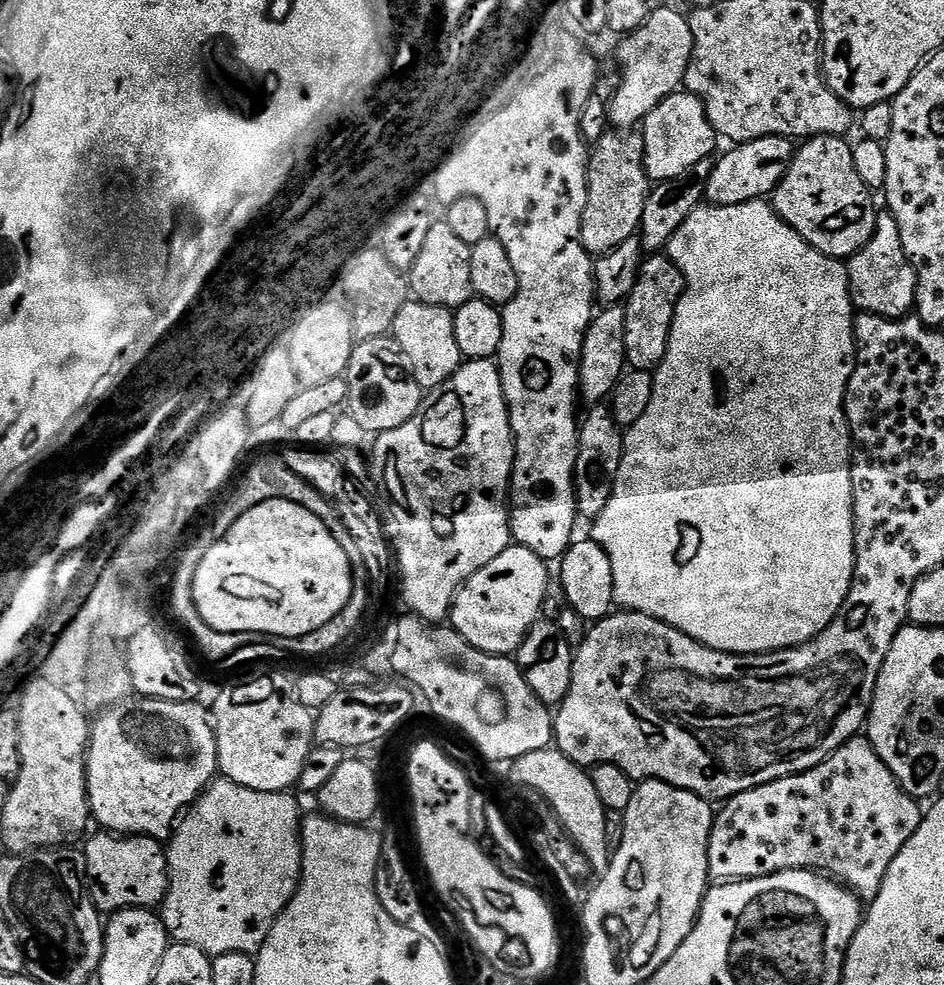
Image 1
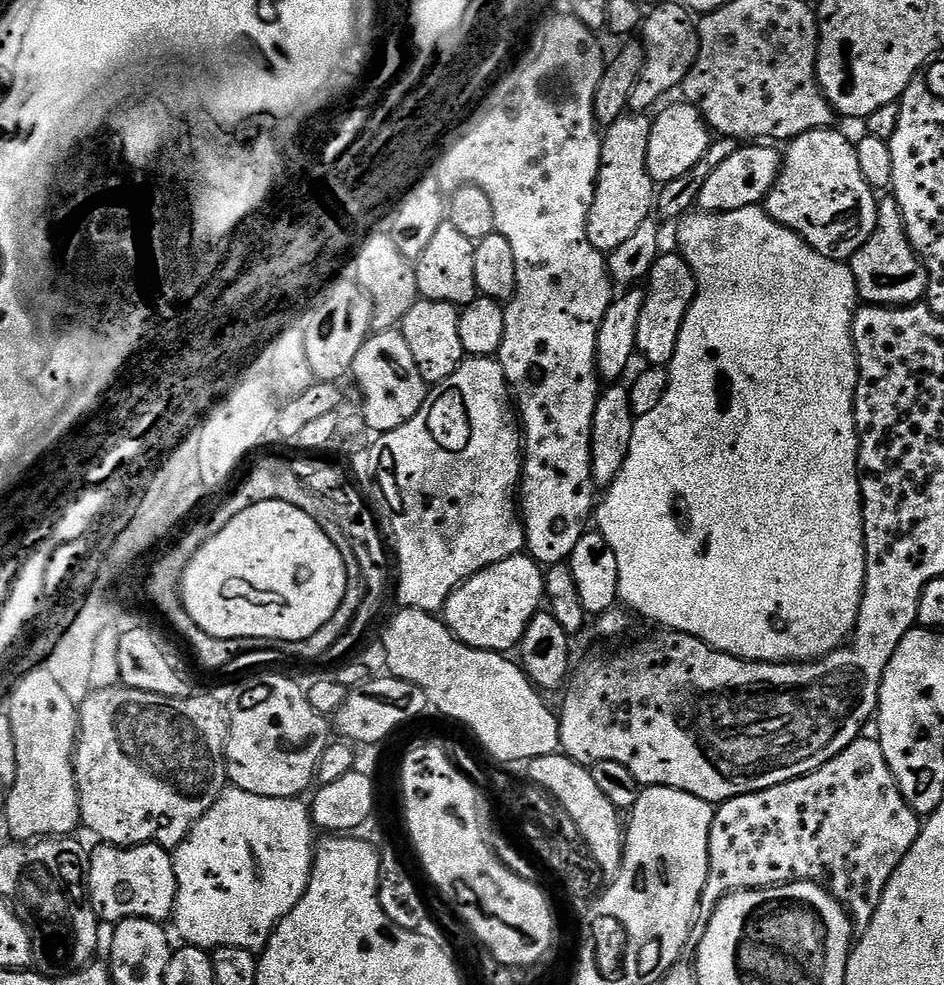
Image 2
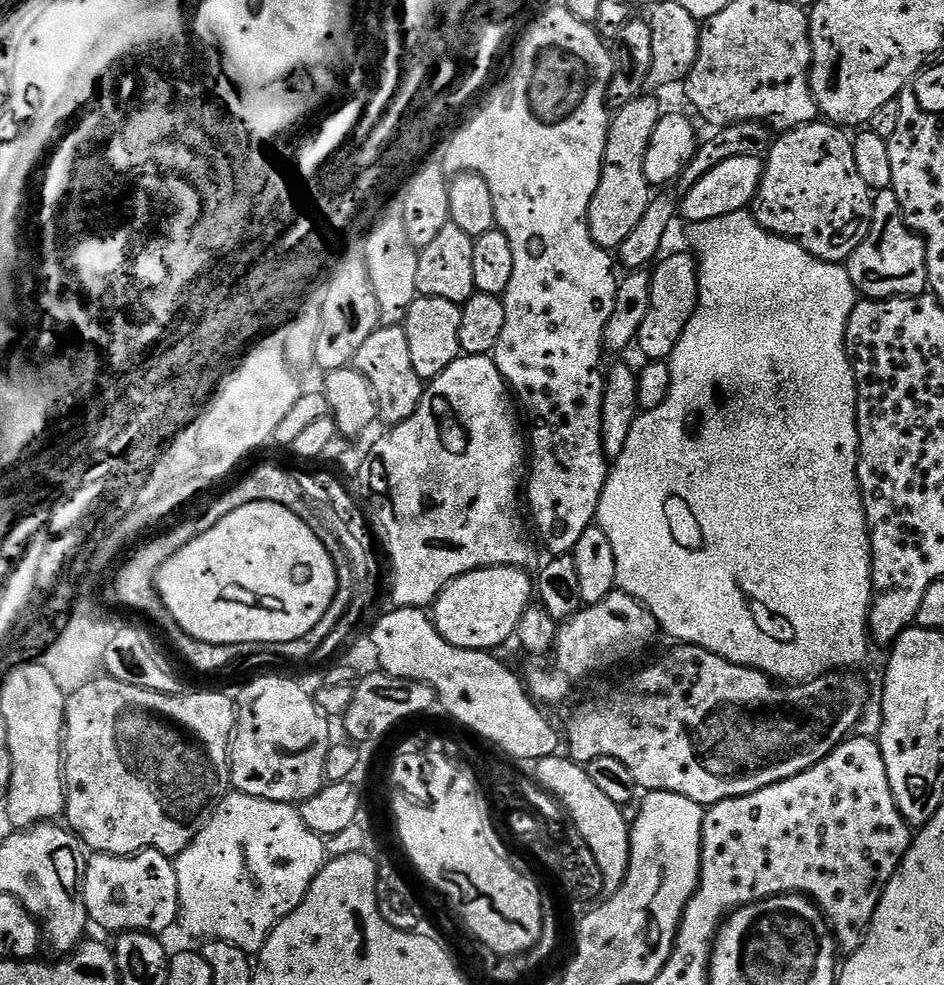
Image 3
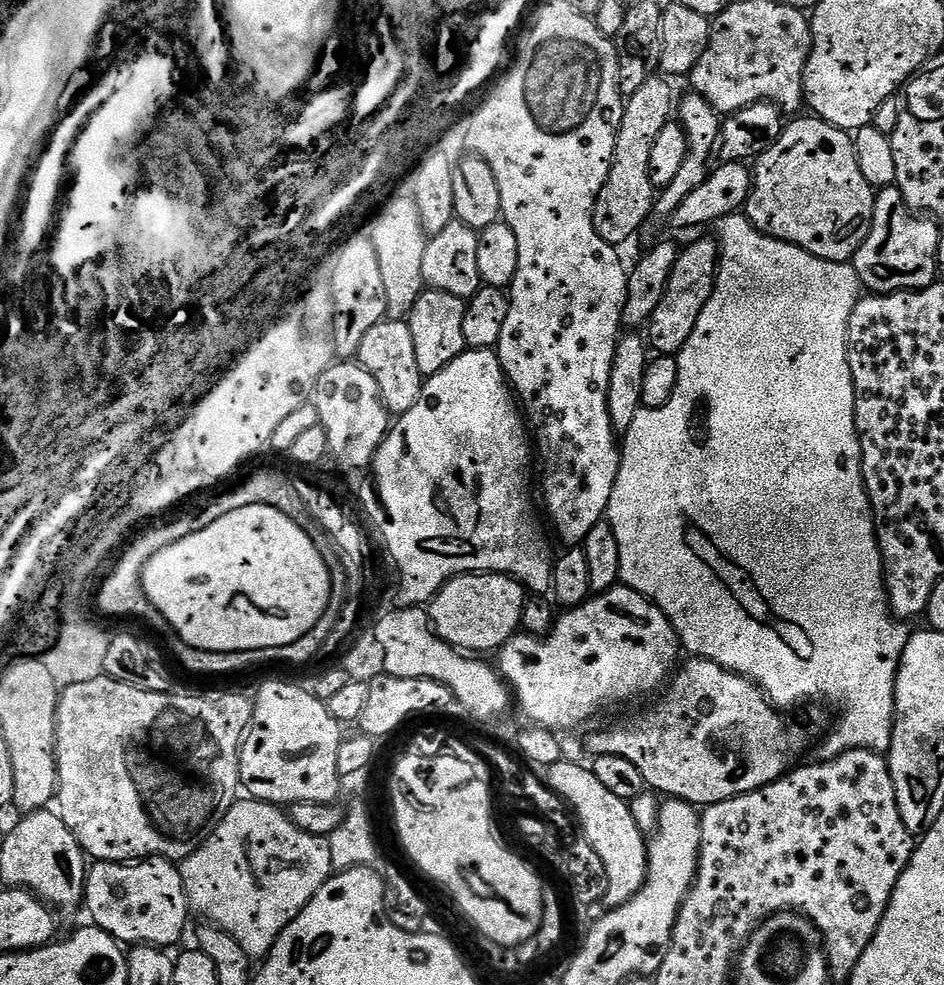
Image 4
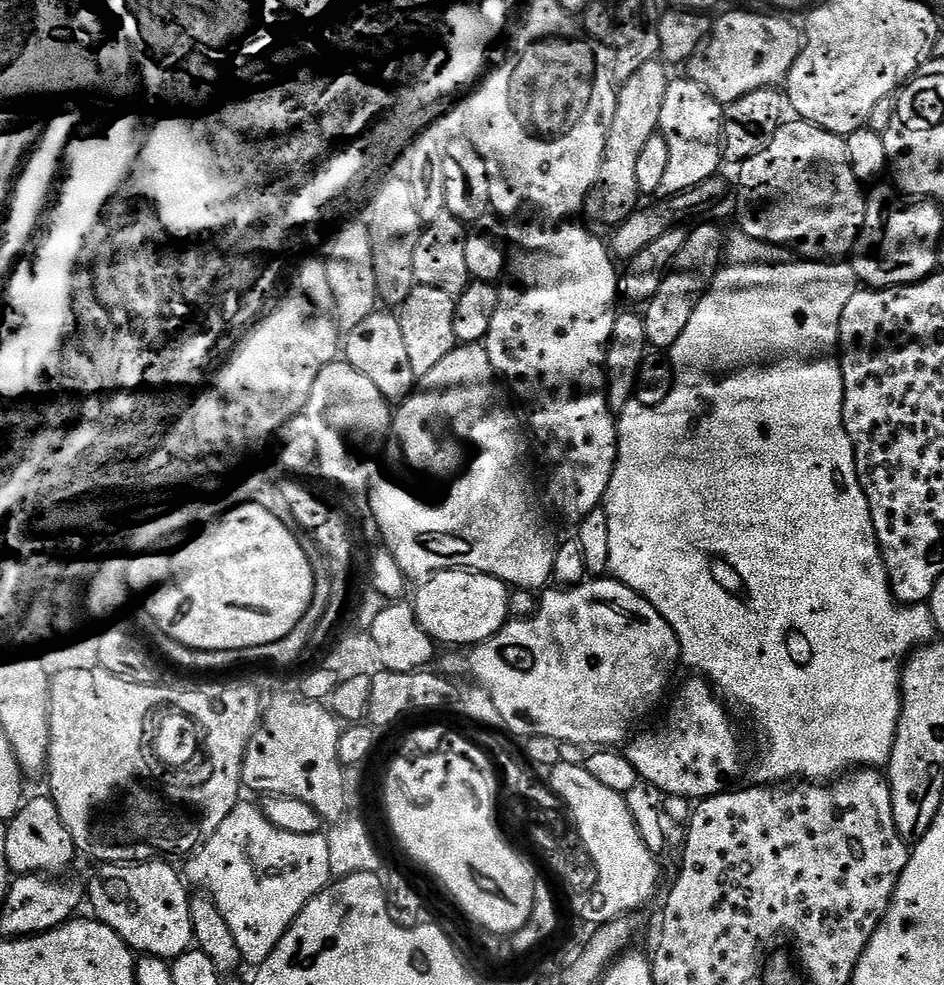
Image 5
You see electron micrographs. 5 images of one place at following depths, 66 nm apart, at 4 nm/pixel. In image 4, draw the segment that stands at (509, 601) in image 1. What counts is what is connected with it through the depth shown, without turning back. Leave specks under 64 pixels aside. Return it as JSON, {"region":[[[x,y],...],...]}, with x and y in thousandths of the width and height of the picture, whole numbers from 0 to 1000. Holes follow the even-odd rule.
{"region":[[[497,583],[495,585],[482,585],[458,606],[456,610],[456,634],[463,646],[469,649],[472,653],[478,654],[480,658],[484,660],[495,660],[500,664],[513,664],[508,662],[517,662],[520,658],[522,658],[522,660],[529,660],[533,658],[534,653],[536,653],[537,650],[541,650],[543,646],[548,645],[549,639],[552,637],[556,610],[557,598],[555,594],[548,591],[548,589],[543,589],[541,585],[526,585],[524,583]]]}

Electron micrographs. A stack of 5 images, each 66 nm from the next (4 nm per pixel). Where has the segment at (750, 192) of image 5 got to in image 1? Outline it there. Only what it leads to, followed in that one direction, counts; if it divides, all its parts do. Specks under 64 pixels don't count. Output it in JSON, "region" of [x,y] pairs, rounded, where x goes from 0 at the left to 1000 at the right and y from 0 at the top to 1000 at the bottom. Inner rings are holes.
{"region":[[[861,138],[849,146],[852,147],[842,151],[839,168],[823,187],[816,206],[824,218],[872,260],[903,260],[926,238],[930,218],[930,210],[928,211],[927,205],[924,204],[925,196],[913,185],[913,181],[909,181],[909,173],[905,173],[903,146],[889,138]]]}

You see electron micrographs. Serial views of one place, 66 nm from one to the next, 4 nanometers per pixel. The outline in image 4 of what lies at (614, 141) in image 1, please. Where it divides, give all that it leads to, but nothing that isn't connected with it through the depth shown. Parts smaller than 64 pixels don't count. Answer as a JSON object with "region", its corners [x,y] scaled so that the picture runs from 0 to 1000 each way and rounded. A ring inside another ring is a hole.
{"region":[[[689,79],[676,87],[669,97],[664,98],[661,115],[653,131],[653,151],[648,157],[646,177],[627,214],[629,234],[633,234],[636,241],[649,250],[663,247],[685,225],[686,219],[689,223],[693,215],[697,195],[691,190],[689,182],[689,152],[693,152],[697,136],[701,136],[701,132],[709,126],[711,118],[708,117],[714,114],[712,89],[708,86],[711,84],[707,80],[698,80]]]}

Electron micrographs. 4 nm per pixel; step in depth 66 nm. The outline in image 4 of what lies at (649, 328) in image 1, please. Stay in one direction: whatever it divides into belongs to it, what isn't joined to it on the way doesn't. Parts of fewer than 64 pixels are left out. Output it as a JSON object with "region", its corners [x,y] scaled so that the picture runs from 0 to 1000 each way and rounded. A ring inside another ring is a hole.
{"region":[[[757,243],[737,244],[734,248],[719,253],[714,274],[701,298],[701,307],[697,307],[697,315],[693,315],[691,324],[684,330],[685,348],[696,358],[716,361],[731,343],[731,339],[735,339],[739,319],[744,319],[758,288],[758,273],[762,267],[763,253]]]}

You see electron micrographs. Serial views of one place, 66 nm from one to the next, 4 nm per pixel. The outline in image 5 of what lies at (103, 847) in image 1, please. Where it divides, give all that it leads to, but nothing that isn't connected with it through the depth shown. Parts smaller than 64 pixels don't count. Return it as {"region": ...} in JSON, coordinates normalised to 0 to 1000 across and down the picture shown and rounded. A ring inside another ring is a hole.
{"region":[[[167,872],[130,879],[117,877],[107,880],[106,890],[97,897],[97,906],[95,902],[95,918],[97,914],[97,922],[102,925],[99,926],[101,933],[117,940],[117,944],[124,946],[141,968],[166,971],[169,975],[181,977],[200,965],[204,961],[206,955],[201,936],[201,906],[198,906],[200,903],[197,901],[192,886],[190,889],[178,877],[181,876]]]}

